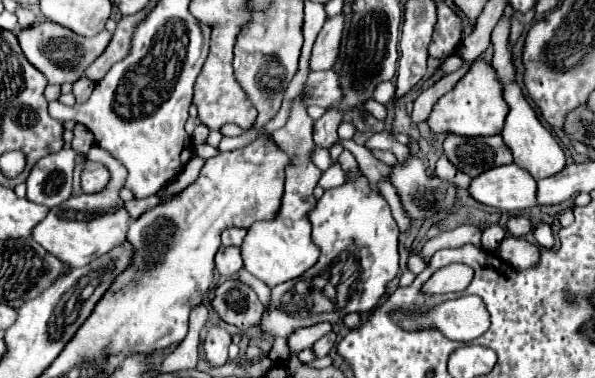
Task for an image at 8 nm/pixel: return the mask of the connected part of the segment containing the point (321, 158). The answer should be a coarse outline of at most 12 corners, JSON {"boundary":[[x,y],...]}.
{"boundary":[[312,149],[312,163],[326,171],[330,163],[334,163],[326,149]]}

